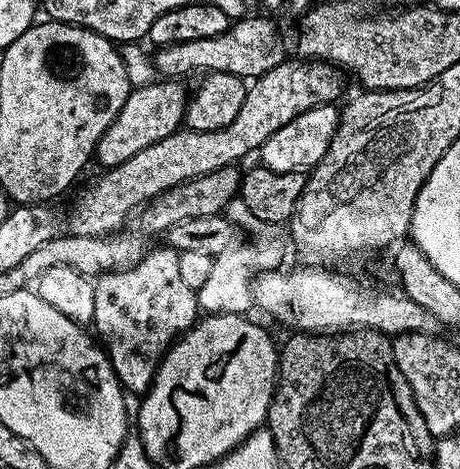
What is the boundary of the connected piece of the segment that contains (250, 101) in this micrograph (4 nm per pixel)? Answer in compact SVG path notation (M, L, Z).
M286 61L252 80L245 92L243 109L239 109L239 117L235 117L231 125L218 131L176 131L174 135L163 137L163 141L155 141L155 145L147 145L147 149L139 149L135 157L119 166L108 168L98 183L91 184L78 197L69 219L67 215L68 230L75 235L102 237L120 232L129 214L132 216L163 193L224 167L240 164L244 155L252 151L254 154L276 131L283 129L283 125L295 121L299 113L307 113L307 109L321 107L324 103L336 104L341 95L342 72L324 61L300 62Z

